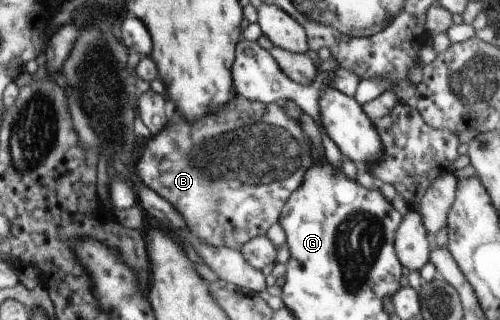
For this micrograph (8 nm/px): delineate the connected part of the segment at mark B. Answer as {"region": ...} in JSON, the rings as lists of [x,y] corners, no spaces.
{"region":[[[234,94],[234,98],[222,109],[218,109],[217,113],[210,113],[206,118],[200,118],[190,124],[189,121],[178,118],[176,122],[167,125],[161,132],[152,135],[140,160],[136,167],[137,176],[148,186],[154,193],[157,193],[161,198],[166,198],[166,201],[180,214],[184,220],[187,230],[198,239],[205,241],[209,246],[230,248],[234,251],[241,249],[255,237],[266,236],[268,229],[279,222],[279,218],[290,195],[302,184],[303,178],[313,161],[314,156],[311,152],[311,141],[298,120],[290,118],[284,110],[282,103],[264,104],[260,101],[248,101],[241,95]]]}

